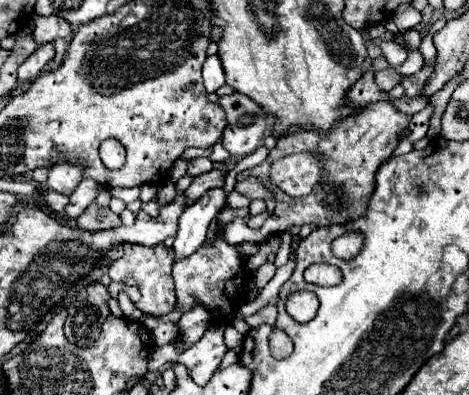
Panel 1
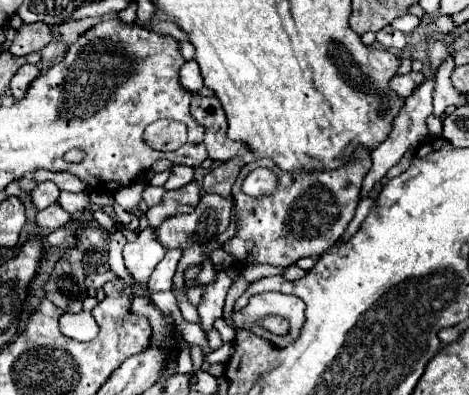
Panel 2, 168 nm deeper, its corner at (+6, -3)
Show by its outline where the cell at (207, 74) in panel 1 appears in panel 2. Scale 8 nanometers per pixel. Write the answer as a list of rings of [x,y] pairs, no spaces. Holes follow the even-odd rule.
[[[194,60],[184,62],[178,74],[180,74],[180,82],[182,82],[182,86],[186,86],[190,92],[198,92],[200,88],[204,88],[204,84],[202,84],[202,76],[200,76],[200,70],[198,70],[198,64],[196,64]]]

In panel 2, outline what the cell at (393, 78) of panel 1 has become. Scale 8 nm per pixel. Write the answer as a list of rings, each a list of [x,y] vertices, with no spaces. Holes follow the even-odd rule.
[[[408,72],[404,76],[394,76],[390,80],[390,88],[406,98],[410,96],[410,92],[414,92],[414,88],[418,88],[418,84],[422,84],[422,80],[424,80],[422,72]]]

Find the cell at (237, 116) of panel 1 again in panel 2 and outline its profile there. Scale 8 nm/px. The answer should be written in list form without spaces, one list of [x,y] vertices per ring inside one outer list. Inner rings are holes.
[[[194,94],[192,102],[190,102],[190,112],[192,112],[194,120],[198,120],[198,124],[202,124],[202,128],[206,130],[204,144],[206,144],[208,156],[214,162],[226,162],[244,148],[240,142],[228,140],[228,136],[226,136],[228,120],[226,120],[222,106],[218,104],[218,100],[214,96],[204,98],[204,96]]]

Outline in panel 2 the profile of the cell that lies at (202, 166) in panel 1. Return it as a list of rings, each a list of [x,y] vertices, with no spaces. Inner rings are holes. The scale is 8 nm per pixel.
[[[174,166],[170,178],[164,184],[164,190],[182,188],[182,186],[186,186],[186,184],[192,182],[192,176],[194,176],[194,170],[192,168],[188,168],[188,166]]]

